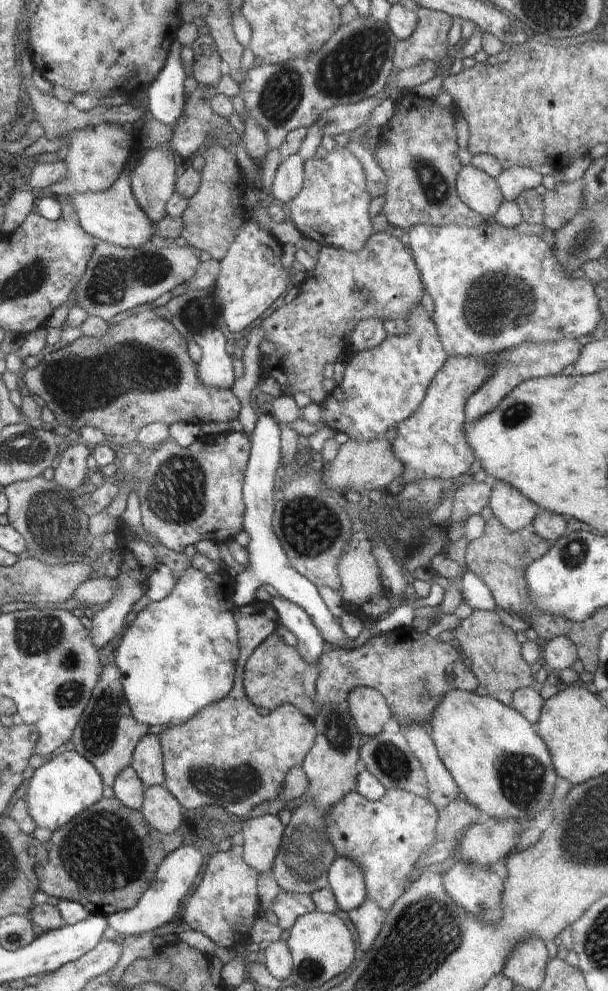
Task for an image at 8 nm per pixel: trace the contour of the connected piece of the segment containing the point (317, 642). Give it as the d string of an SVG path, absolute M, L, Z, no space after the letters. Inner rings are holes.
M272 597L270 606L278 614L279 624L286 626L298 640L296 650L298 654L312 664L319 662L319 656L326 649L326 644L320 628L316 628L310 614L295 602L290 602L285 598Z

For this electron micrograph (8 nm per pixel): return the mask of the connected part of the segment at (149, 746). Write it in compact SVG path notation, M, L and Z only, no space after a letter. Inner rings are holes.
M147 734L139 741L131 767L136 771L145 788L164 785L163 752L159 735Z

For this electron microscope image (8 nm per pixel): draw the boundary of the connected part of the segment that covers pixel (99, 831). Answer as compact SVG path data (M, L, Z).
M116 797L105 798L104 800L99 800L96 803L96 808L88 808L88 812L80 812L80 816L75 816L76 820L72 820L72 824L68 824L68 828L60 827L60 832L53 832L52 838L49 843L50 859L44 868L39 868L38 878L40 878L40 890L49 896L56 896L59 899L72 900L82 904L89 914L103 915L104 917L109 917L118 911L128 910L134 908L139 899L142 898L144 891L155 882L155 873L158 871L159 864L166 858L167 854L172 851L176 851L181 847L182 840L184 840L184 834L182 834L182 826L176 831L170 834L164 834L158 829L152 828L151 824L148 824L146 817L143 815L141 810L134 810L127 807L127 805L122 804L120 800Z

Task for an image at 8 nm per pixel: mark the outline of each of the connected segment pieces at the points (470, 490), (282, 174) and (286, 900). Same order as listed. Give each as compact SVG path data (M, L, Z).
M484 481L483 483L471 482L462 485L454 493L454 508L450 519L448 529L451 529L454 523L464 523L473 514L479 514L482 508L489 506L493 486L492 482Z
M292 154L279 164L270 186L271 196L288 204L302 191L303 183L303 160L298 154Z
M281 891L270 909L278 917L278 925L282 930L290 930L298 916L315 910L314 902L309 895Z

